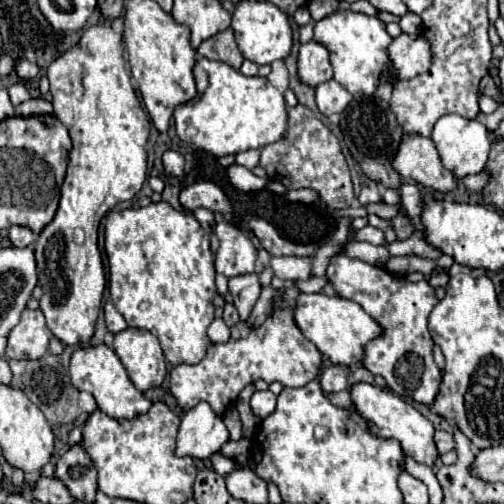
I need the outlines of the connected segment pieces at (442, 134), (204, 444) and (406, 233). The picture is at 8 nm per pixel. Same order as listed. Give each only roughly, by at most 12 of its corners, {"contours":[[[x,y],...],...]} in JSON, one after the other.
{"contours":[[[445,114],[431,140],[457,178],[479,174],[491,150],[479,120]],[[209,402],[181,420],[177,456],[213,456],[229,432]],[[391,218],[397,240],[407,240],[413,232],[411,220]]]}

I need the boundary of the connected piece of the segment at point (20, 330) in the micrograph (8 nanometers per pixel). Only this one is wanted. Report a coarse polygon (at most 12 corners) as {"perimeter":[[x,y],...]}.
{"perimeter":[[25,308],[7,336],[5,358],[41,358],[51,332],[43,312]]}

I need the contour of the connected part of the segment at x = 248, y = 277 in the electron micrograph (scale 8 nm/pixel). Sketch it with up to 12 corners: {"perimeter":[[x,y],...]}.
{"perimeter":[[257,274],[229,278],[229,292],[245,322],[261,294]]}

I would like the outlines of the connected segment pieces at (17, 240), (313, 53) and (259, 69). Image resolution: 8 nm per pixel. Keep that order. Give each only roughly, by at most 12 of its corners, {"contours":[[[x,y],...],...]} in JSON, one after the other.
{"contours":[[[11,226],[9,240],[17,248],[35,242],[35,232],[25,226]],[[301,44],[299,80],[313,88],[333,78],[329,52]],[[245,60],[241,72],[245,76],[265,76],[269,66]]]}

